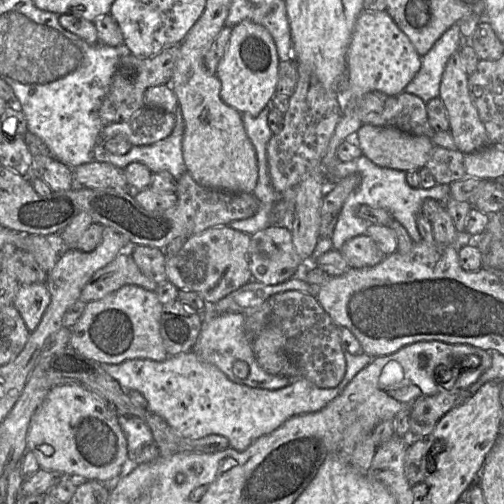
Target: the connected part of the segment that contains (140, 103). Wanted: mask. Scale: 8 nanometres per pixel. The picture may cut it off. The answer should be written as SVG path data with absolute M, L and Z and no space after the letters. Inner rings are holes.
M180 44L167 47L151 58L140 58L132 53L123 53L99 109L99 116L104 125L129 120L140 108L145 106L144 93L148 88L169 84L179 54Z

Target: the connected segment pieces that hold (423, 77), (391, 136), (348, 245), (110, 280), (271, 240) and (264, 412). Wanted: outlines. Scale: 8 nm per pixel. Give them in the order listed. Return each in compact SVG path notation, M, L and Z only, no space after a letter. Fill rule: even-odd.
M456 23L446 30L427 54L421 57L421 67L405 87L409 94L418 96L425 104L439 97L440 82L450 56L460 49L460 28Z
M363 124L355 135L355 143L362 151L362 155L379 167L401 171L420 171L425 167L432 148L432 140L426 136L416 136L393 127Z
M365 234L345 242L339 252L350 268L372 267L386 257L374 240Z
M124 251L92 275L82 289L79 300L85 303L99 300L128 284L148 291L155 291L158 287L140 271L129 251Z
M270 226L251 235L249 269L252 274L252 280L265 285L283 283L299 274L301 263L302 261L294 249L292 233L288 227Z
M193 351L167 357L158 362L149 359L126 360L119 364L100 364L105 372L115 379L126 391L135 390L142 394L148 403L148 410L162 417L180 436L187 439L199 439L208 435L221 435L228 439L229 447L236 451L246 450L258 438L274 432L294 416L322 410L345 390L354 377L374 358L364 352L352 355L344 351L346 372L341 383L331 389L323 389L305 378L296 378L289 385L278 390L252 388L237 384L228 379L215 365L200 359Z

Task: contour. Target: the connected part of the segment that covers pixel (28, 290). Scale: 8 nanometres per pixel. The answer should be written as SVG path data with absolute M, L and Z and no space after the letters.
M46 283L20 284L12 305L19 312L27 329L32 332L40 323L50 303Z

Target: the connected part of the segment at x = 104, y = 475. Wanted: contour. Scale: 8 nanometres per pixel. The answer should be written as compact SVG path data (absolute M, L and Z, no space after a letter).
M73 384L52 387L33 414L26 436L27 451L32 451L41 469L53 470L79 480L114 483L129 467L129 453L118 415L93 392Z

